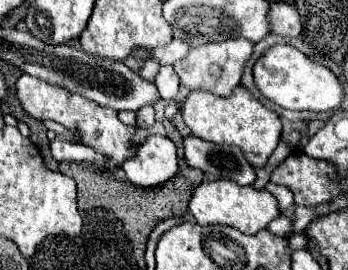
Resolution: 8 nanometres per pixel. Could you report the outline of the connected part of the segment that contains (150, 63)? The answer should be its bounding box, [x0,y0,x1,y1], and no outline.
[137,59,159,81]

